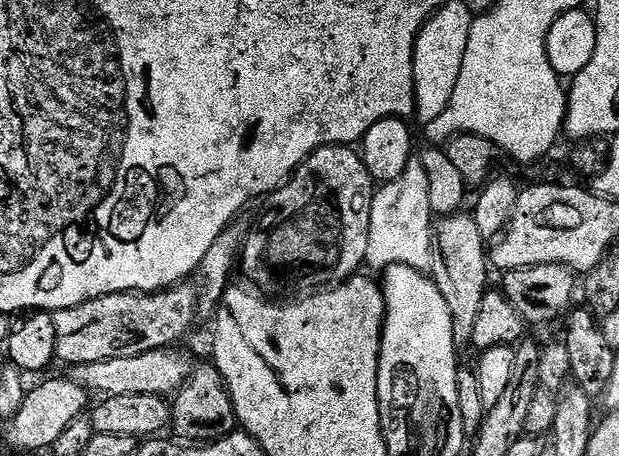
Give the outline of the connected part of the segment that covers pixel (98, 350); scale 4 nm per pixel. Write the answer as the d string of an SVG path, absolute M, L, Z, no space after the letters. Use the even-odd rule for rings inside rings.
M181 282L172 285L167 290L159 292L112 292L109 296L99 296L93 300L82 302L78 306L70 306L63 308L60 312L51 313L54 322L54 334L56 335L56 360L62 362L65 360L68 366L74 364L93 364L94 362L102 362L103 360L113 360L114 358L134 358L134 354L146 354L150 350L158 350L159 348L171 348L192 328L192 323L198 320L198 309L200 306L200 294L197 285L192 282Z

